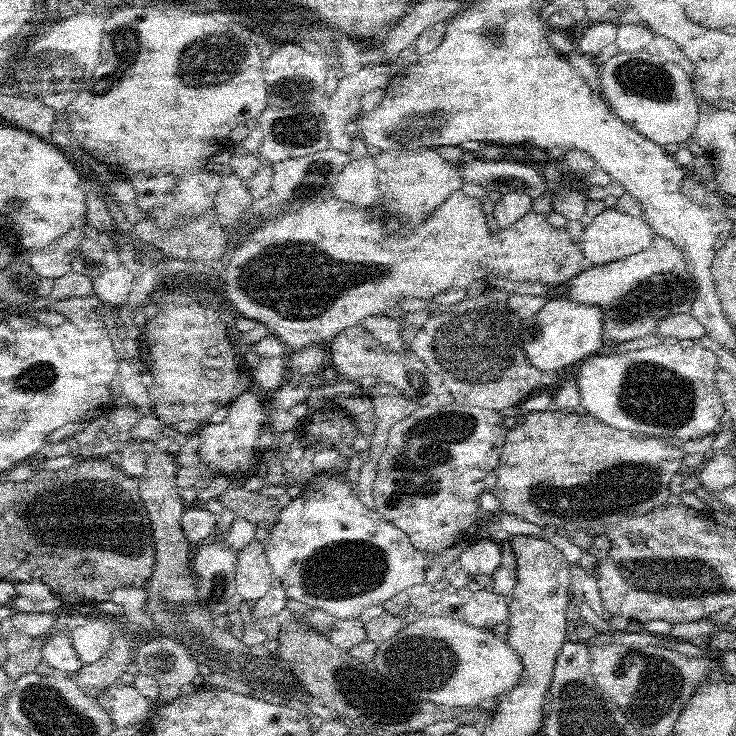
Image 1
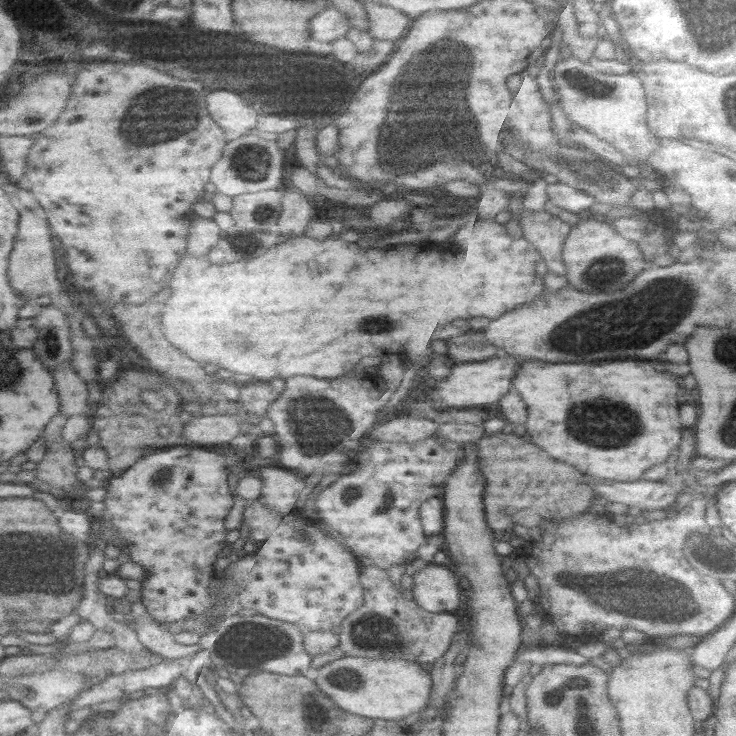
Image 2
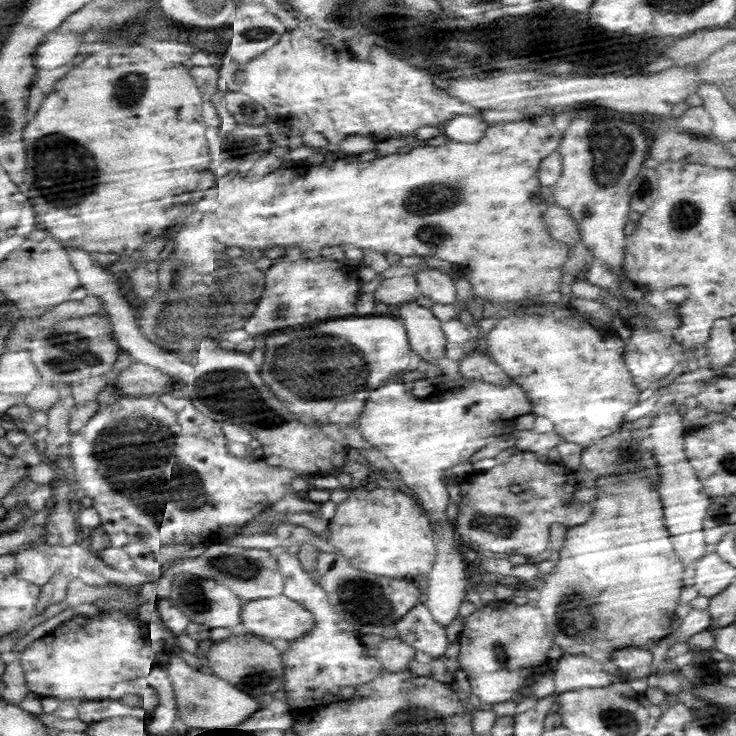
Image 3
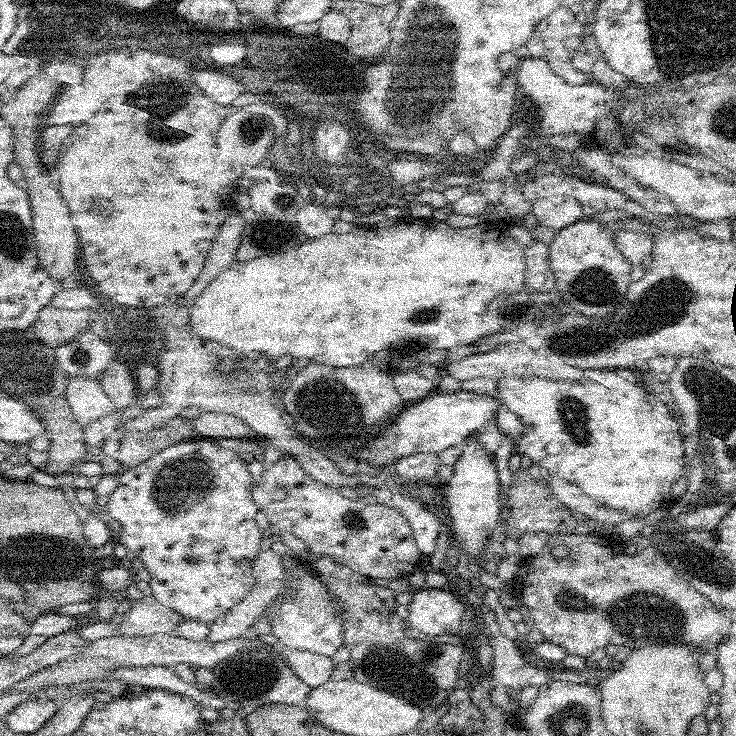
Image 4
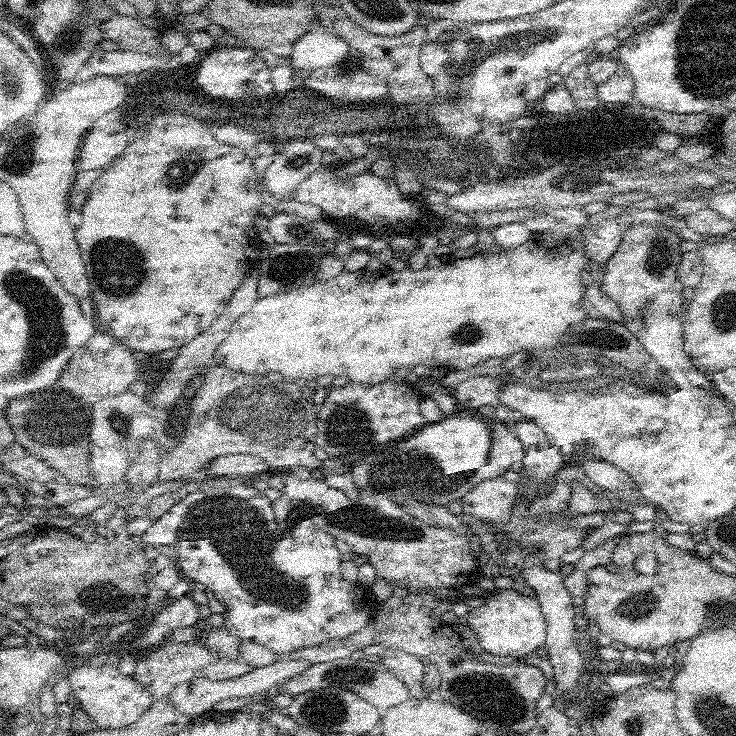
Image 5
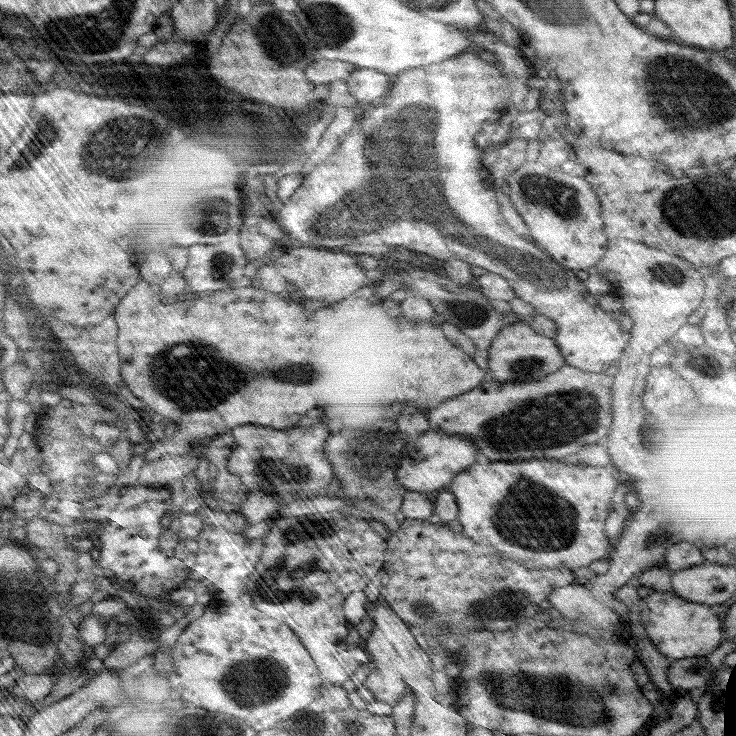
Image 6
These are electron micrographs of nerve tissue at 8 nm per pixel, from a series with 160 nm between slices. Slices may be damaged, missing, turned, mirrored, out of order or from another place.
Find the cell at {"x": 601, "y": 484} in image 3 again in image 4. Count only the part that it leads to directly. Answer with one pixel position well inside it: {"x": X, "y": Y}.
{"x": 648, "y": 700}

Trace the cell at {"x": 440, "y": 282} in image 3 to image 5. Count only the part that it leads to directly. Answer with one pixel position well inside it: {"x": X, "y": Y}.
{"x": 680, "y": 446}

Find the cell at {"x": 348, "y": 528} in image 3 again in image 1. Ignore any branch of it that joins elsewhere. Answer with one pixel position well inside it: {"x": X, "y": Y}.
{"x": 481, "y": 559}

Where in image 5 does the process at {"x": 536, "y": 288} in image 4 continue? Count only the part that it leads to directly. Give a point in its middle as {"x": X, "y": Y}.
{"x": 596, "y": 303}

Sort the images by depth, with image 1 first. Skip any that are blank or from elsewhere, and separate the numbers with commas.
1, 6, 2, 4, 5, 3

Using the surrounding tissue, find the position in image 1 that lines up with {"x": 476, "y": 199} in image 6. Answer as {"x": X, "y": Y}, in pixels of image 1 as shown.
{"x": 562, "y": 84}

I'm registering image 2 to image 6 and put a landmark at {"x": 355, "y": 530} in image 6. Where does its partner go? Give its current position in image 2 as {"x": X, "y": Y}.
{"x": 432, "y": 443}

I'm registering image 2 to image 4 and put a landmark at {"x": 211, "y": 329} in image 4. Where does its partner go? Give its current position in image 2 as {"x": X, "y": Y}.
{"x": 189, "y": 338}

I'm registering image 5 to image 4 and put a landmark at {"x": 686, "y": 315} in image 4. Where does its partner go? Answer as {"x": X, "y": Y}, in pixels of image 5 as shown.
{"x": 735, "y": 331}

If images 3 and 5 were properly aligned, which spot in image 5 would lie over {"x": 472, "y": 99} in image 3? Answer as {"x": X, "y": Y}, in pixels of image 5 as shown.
{"x": 520, "y": 200}

